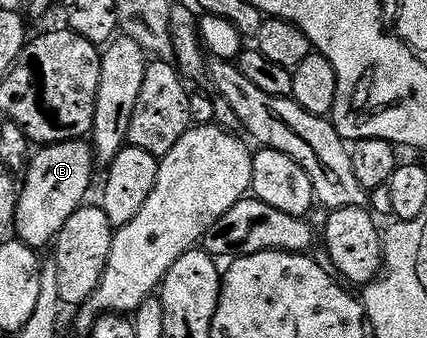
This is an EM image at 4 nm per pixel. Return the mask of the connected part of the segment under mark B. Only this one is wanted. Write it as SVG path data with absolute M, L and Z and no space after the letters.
M84 139L64 141L61 144L47 144L38 147L23 172L25 177L17 197L16 239L28 244L34 250L52 245L59 230L86 203L85 195L93 184L95 153L92 143Z

